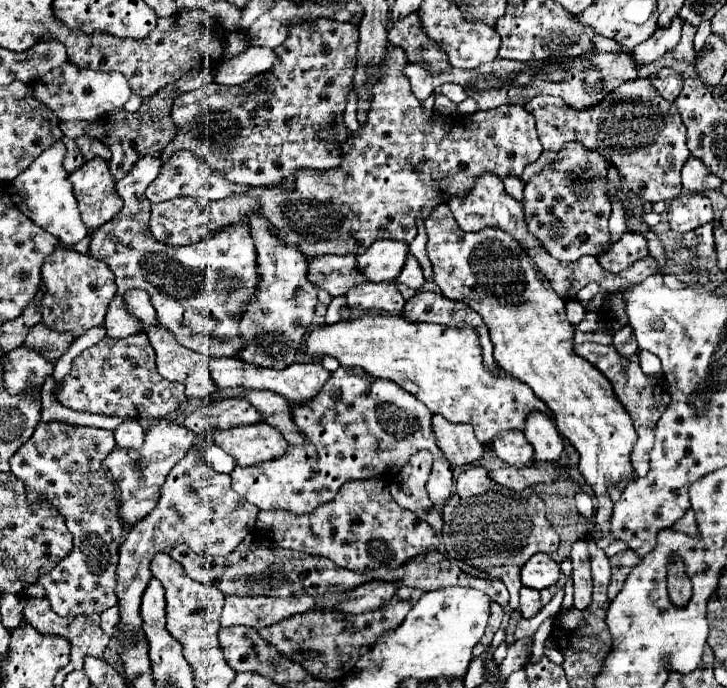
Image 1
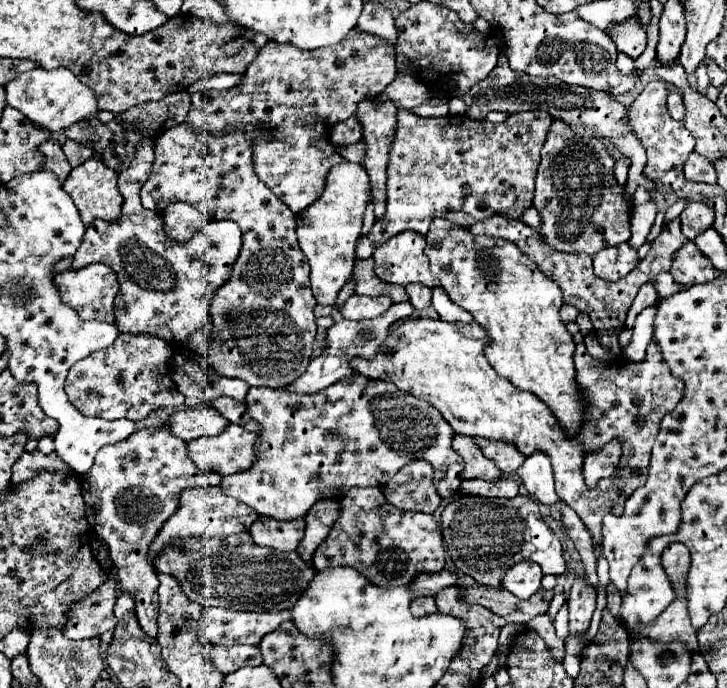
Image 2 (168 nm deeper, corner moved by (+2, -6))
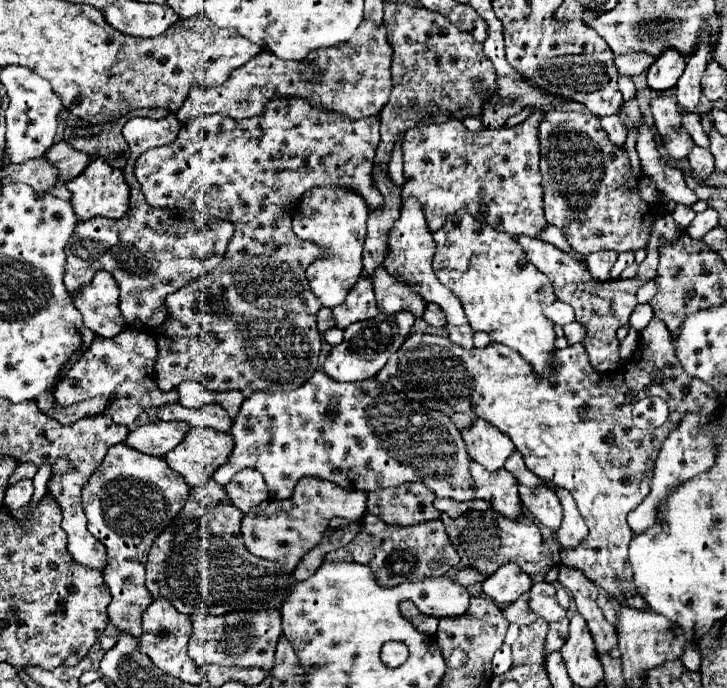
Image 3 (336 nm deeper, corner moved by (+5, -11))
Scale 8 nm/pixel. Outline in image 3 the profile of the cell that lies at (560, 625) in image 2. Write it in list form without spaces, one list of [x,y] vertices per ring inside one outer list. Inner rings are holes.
[[[568,618],[558,620],[558,622],[550,622],[548,636],[546,636],[546,642],[544,642],[544,662],[546,662],[548,654],[560,652],[560,648],[568,640],[568,622],[570,622]]]

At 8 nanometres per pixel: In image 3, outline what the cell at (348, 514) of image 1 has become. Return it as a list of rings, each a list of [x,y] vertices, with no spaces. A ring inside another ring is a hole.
[[[368,512],[364,514],[364,528],[360,530],[360,534],[350,544],[340,548],[336,554],[338,558],[348,558],[370,566],[380,584],[392,584],[392,586],[408,578],[448,574],[460,562],[460,556],[452,548],[452,542],[440,520],[418,524],[412,528],[392,528],[382,520],[376,520],[376,516]]]

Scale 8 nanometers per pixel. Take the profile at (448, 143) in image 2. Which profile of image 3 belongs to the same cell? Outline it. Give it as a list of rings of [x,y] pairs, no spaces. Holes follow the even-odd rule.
[[[536,110],[522,124],[502,130],[482,130],[470,132],[460,120],[448,120],[444,124],[420,124],[420,128],[412,128],[404,136],[404,176],[406,184],[402,186],[402,200],[414,196],[420,200],[430,232],[436,232],[446,216],[456,214],[458,210],[470,210],[476,220],[484,220],[500,232],[522,234],[538,238],[540,232],[548,226],[544,218],[542,206],[542,174],[538,168],[540,162],[540,140],[538,140],[538,124],[542,120],[542,112]]]

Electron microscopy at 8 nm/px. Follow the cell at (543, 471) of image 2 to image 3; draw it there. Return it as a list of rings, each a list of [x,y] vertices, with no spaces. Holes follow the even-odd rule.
[[[520,486],[520,500],[524,508],[546,528],[556,532],[562,524],[562,512],[560,512],[560,500],[556,500],[556,494],[550,488],[524,488]]]

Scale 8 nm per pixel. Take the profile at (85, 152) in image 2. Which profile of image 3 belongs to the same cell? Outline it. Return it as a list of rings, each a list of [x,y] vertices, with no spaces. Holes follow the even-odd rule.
[[[58,142],[58,144],[54,144],[46,154],[44,154],[44,158],[52,164],[52,166],[56,166],[58,168],[58,180],[62,180],[62,182],[68,182],[68,180],[72,180],[72,178],[76,178],[76,176],[80,176],[84,170],[86,170],[86,166],[88,166],[88,162],[90,162],[90,158],[84,154],[84,152],[78,152],[78,150],[74,150],[68,142]]]

